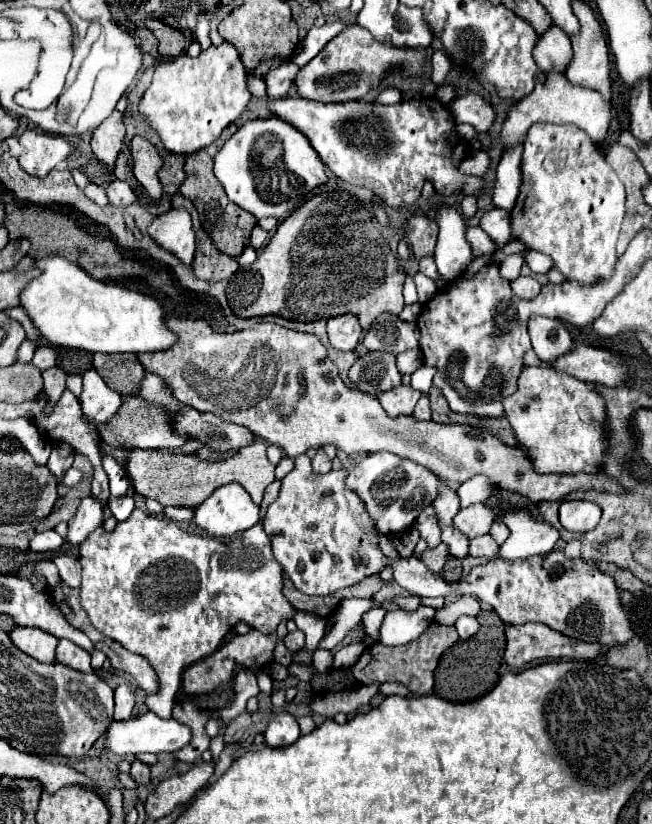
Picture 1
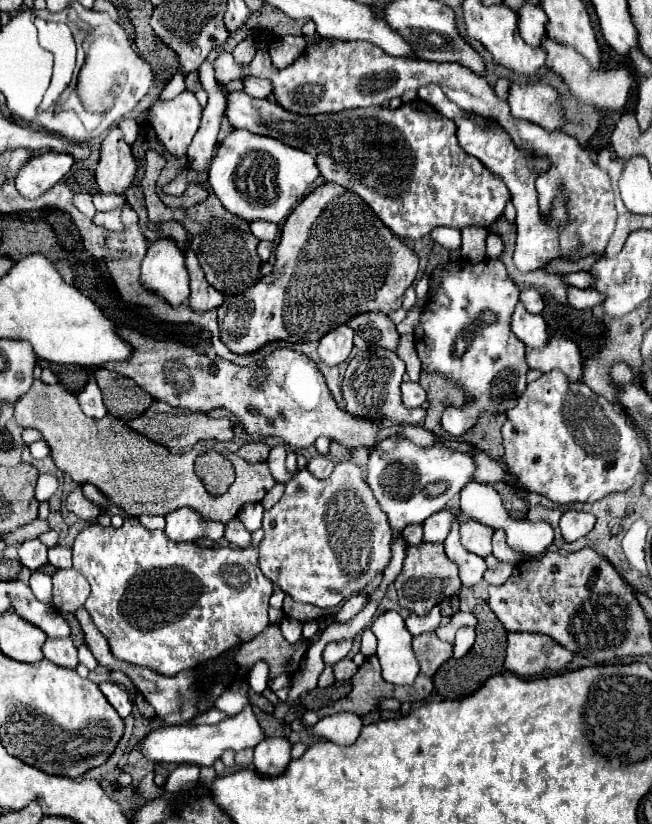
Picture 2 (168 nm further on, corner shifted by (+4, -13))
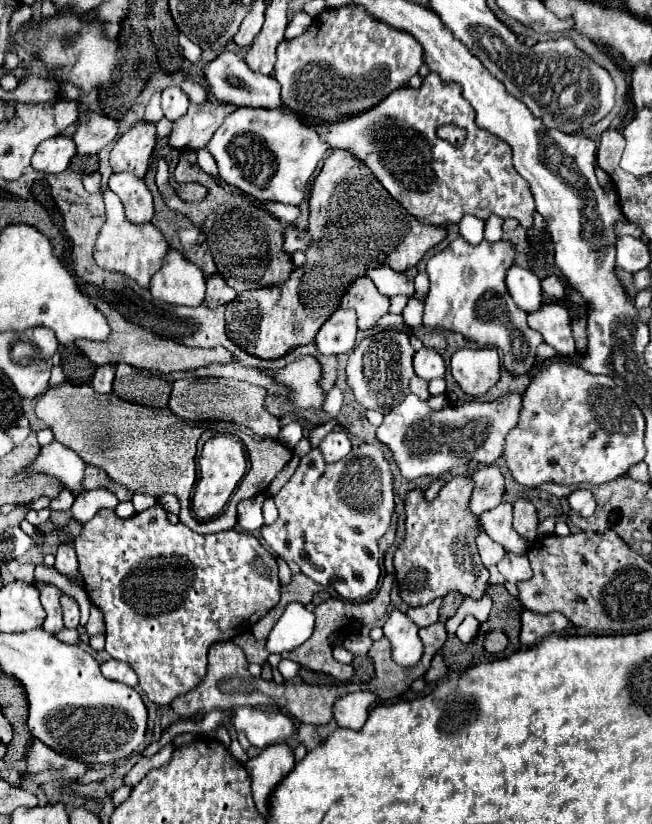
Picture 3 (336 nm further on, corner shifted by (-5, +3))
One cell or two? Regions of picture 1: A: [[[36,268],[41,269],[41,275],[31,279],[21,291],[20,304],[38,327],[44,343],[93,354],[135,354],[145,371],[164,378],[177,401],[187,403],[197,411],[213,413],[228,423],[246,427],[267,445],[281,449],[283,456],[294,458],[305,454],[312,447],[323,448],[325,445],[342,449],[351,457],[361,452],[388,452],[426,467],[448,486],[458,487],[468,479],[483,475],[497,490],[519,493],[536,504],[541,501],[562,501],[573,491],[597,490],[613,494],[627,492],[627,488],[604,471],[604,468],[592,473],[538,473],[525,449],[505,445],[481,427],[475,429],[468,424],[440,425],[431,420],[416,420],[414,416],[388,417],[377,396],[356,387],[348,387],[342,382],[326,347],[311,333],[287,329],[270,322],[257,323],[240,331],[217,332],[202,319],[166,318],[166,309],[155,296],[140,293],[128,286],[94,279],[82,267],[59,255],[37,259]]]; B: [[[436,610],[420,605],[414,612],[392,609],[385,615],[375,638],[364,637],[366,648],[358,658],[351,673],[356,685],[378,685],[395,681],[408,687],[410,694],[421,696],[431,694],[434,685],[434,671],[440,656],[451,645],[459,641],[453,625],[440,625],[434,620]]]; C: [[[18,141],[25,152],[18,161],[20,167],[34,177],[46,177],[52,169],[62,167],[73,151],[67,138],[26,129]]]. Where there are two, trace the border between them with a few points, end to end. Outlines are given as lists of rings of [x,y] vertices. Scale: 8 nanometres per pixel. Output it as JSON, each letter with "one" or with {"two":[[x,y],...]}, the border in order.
{"A":{"two":[[167,318],[167,326],[176,335],[175,341],[162,350],[148,351],[136,355]]},"B":{"two":[[433,620],[425,627],[421,634],[403,644],[386,646],[374,643],[367,646]]},"C":"one"}

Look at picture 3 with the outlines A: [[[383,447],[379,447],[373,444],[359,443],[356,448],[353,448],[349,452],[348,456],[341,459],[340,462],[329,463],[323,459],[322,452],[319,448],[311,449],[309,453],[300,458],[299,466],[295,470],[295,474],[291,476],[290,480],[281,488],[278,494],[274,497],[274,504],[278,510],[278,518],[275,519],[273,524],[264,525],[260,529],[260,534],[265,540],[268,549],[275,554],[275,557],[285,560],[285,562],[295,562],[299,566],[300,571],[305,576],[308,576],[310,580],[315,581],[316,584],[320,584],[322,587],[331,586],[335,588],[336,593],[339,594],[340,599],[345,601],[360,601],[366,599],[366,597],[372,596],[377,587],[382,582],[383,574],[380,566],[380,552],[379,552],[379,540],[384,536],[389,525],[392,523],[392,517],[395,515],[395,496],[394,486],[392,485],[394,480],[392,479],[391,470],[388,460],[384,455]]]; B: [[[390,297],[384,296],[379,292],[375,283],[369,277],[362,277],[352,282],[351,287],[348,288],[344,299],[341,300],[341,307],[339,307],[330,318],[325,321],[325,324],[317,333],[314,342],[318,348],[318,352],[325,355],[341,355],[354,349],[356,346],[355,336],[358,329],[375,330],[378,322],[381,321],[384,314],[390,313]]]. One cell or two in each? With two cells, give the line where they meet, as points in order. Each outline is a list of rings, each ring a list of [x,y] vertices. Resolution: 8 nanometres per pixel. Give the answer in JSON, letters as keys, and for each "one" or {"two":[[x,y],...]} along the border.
{"A":"one","B":{"two":[[339,307],[350,308],[355,313],[358,328]]}}

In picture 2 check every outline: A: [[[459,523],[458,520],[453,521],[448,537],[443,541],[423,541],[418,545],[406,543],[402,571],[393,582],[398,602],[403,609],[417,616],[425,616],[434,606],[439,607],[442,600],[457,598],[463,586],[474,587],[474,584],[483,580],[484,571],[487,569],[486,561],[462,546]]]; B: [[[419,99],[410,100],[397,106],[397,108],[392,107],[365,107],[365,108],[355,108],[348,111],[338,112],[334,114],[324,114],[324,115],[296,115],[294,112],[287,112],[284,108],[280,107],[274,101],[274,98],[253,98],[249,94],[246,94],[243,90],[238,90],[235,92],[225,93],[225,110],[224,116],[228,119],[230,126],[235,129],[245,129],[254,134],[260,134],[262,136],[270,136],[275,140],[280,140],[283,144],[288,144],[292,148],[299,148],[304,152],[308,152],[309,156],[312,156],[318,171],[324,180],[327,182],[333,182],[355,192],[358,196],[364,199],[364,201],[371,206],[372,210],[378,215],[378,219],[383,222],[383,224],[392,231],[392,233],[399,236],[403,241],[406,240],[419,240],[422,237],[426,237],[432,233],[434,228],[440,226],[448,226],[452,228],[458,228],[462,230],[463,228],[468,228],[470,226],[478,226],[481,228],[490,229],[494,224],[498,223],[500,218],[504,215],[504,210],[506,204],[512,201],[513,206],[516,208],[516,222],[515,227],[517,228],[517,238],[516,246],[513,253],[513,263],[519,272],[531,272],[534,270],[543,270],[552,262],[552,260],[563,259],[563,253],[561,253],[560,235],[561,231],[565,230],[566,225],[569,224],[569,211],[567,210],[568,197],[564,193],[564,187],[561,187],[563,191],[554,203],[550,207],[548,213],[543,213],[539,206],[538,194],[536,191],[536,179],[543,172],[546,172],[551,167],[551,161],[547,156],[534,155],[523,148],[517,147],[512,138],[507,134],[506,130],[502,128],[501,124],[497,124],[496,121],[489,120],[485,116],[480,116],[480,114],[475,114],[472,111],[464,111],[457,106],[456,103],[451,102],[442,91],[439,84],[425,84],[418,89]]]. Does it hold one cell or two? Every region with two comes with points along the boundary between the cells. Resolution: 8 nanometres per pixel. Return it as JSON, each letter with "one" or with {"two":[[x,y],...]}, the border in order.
{"A":{"two":[[443,541],[445,553],[458,569],[462,586]]},"B":{"two":[[419,99],[423,99],[453,121],[459,145],[500,177],[511,199]]}}

